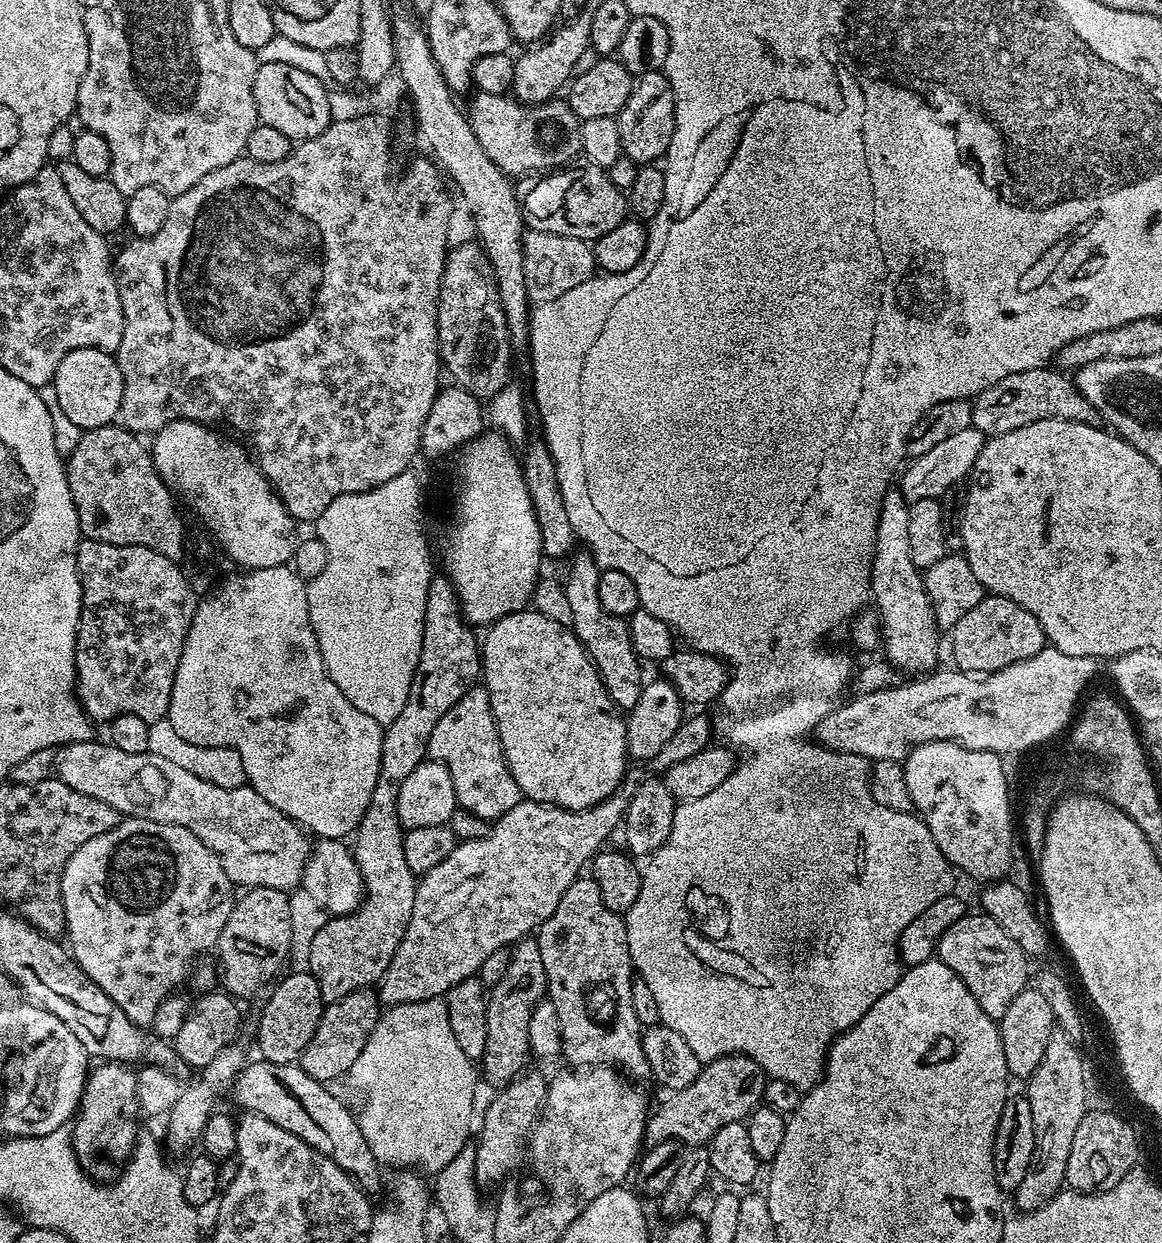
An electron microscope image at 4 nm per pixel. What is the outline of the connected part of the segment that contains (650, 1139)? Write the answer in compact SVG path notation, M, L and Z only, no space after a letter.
M727 1054L707 1061L700 1073L688 1086L677 1092L668 1092L660 1105L651 1109L648 1125L644 1128L644 1144L651 1146L663 1140L679 1140L684 1146L704 1146L726 1122L741 1122L764 1099L764 1071L750 1057L743 1054Z

